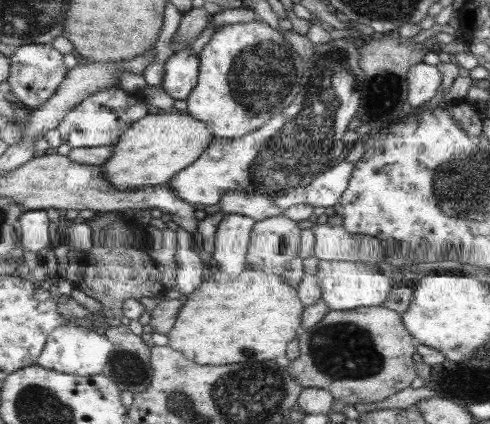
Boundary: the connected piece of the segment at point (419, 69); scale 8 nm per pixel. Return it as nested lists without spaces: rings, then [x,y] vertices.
[[[417,63],[408,69],[408,101],[411,109],[417,110],[438,91],[441,74],[435,66]]]

